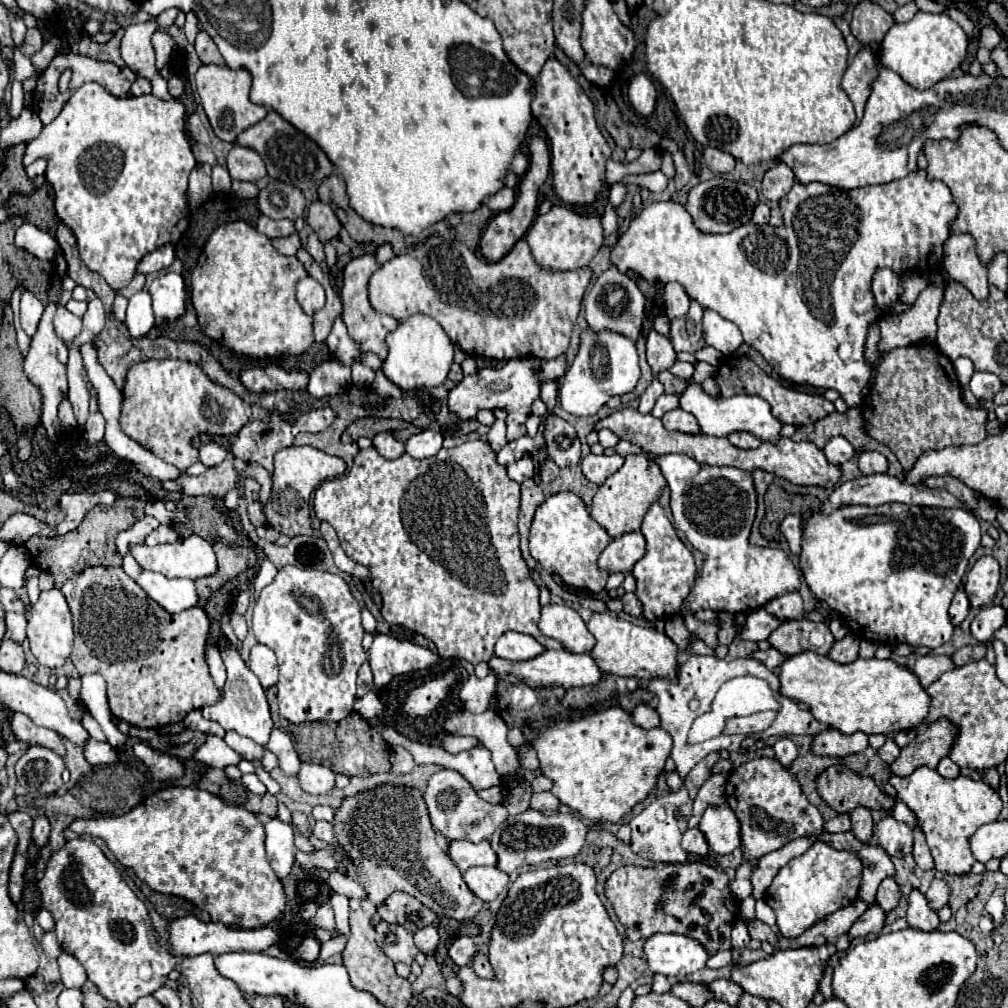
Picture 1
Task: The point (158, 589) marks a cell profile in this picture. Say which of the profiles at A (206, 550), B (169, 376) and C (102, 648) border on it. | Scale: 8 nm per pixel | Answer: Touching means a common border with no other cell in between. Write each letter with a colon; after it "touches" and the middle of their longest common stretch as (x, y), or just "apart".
A: touches (168, 576)
B: apart
C: touches (159, 604)

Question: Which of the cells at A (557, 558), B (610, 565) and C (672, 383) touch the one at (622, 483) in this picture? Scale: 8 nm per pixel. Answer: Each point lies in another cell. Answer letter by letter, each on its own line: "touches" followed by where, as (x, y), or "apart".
A: touches (599, 523)
B: touches (625, 533)
C: apart

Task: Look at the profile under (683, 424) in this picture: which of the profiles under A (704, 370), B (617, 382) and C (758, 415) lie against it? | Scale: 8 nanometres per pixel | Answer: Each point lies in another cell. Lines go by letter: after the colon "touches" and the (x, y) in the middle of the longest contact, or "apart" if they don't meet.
A: apart
B: apart
C: touches (693, 416)

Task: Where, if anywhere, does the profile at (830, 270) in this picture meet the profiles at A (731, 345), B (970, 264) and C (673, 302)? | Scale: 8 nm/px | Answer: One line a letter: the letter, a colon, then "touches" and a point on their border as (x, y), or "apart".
A: touches (727, 320)
B: touches (943, 252)
C: touches (682, 285)

